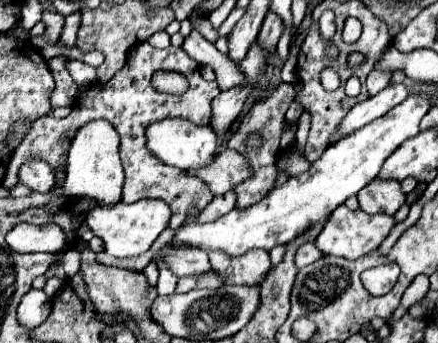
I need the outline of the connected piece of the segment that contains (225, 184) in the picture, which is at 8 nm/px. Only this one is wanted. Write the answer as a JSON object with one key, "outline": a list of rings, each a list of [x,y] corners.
{"outline":[[[226,149],[216,155],[216,161],[212,161],[212,165],[204,165],[204,169],[190,169],[188,173],[200,177],[214,195],[222,195],[250,177],[252,171],[238,151]]]}

